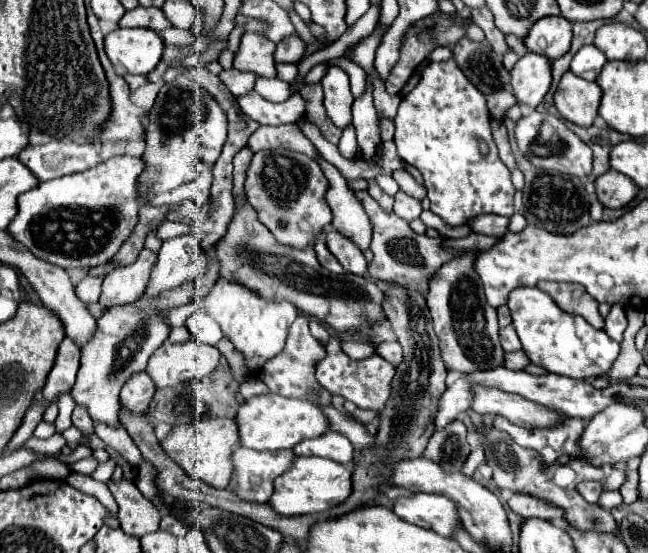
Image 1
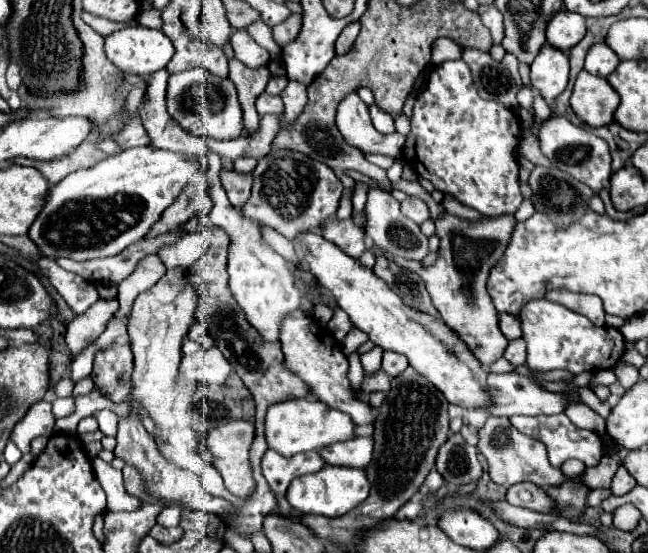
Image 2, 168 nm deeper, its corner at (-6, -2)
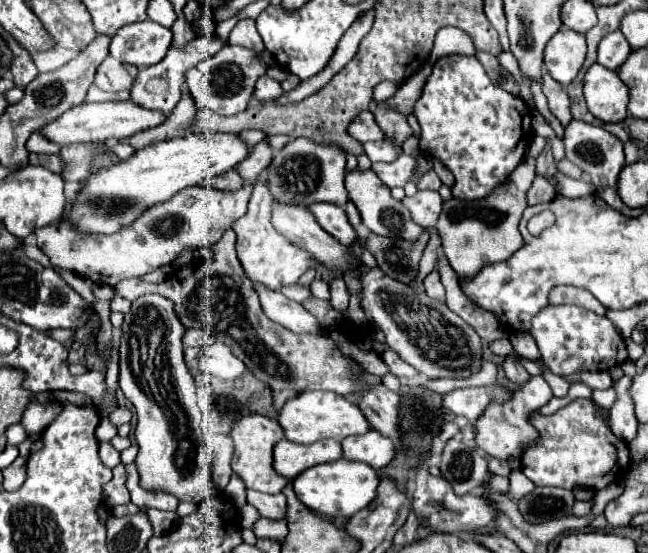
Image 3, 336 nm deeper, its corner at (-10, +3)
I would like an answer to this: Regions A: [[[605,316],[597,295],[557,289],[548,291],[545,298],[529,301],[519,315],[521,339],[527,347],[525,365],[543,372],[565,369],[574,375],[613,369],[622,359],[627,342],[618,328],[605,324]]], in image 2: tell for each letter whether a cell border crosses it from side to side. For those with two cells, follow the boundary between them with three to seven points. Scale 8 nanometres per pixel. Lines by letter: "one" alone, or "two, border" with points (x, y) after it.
A: two, border (544, 298), (583, 314), (595, 324), (604, 324)

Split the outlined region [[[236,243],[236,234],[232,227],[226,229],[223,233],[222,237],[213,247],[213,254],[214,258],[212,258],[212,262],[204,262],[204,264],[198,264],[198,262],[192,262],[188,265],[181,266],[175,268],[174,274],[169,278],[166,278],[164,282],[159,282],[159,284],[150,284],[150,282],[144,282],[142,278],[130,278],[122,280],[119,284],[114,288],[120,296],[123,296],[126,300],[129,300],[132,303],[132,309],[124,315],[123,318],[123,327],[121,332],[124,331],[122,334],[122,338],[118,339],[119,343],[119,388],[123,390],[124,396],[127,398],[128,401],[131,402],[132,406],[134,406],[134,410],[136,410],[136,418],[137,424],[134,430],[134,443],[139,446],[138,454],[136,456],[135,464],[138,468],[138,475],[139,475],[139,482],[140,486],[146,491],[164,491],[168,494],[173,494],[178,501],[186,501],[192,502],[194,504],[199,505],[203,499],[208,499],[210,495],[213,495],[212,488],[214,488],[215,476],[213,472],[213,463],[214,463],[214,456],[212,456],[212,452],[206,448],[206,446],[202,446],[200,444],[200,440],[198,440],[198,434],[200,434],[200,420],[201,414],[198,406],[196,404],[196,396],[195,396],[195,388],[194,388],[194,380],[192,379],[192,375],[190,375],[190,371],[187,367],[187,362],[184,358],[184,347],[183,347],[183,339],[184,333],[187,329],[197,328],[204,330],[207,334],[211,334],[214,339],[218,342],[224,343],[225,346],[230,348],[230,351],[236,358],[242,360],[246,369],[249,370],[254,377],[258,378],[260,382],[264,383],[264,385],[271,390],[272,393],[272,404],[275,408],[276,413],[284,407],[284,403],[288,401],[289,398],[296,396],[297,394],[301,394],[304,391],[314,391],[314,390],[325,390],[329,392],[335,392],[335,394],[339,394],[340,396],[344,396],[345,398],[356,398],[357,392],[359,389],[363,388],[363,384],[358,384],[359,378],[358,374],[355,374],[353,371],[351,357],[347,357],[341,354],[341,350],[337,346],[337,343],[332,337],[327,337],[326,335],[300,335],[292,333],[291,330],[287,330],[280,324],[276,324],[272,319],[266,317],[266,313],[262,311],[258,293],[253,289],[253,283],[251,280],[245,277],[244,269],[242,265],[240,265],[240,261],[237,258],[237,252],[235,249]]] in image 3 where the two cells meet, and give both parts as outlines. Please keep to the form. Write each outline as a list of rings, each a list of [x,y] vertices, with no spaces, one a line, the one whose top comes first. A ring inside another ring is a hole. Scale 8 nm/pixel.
[[[231,227],[214,244],[212,262],[192,262],[177,267],[172,276],[159,284],[144,282],[142,278],[125,279],[114,290],[130,302],[152,293],[170,299],[179,322],[186,329],[204,330],[216,341],[224,343],[244,362],[246,369],[271,390],[276,413],[289,398],[304,391],[325,390],[345,398],[356,398],[363,384],[356,380],[359,376],[353,371],[351,357],[341,354],[332,337],[295,334],[266,317],[258,293],[238,261],[235,243],[236,234]]]
[[[146,294],[136,298],[132,309],[124,315],[122,338],[119,343],[119,388],[136,410],[137,424],[134,430],[134,443],[139,446],[135,464],[138,468],[140,486],[146,491],[164,491],[173,494],[178,501],[192,502],[199,505],[203,499],[213,495],[215,476],[213,472],[214,456],[200,444],[201,414],[196,404],[194,380],[184,358],[183,339],[187,331],[179,322],[170,299],[158,294]]]

